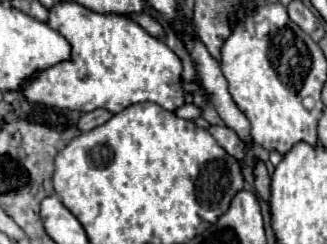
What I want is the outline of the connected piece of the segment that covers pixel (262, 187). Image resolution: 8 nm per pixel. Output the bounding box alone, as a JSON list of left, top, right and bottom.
[254,160,270,202]

